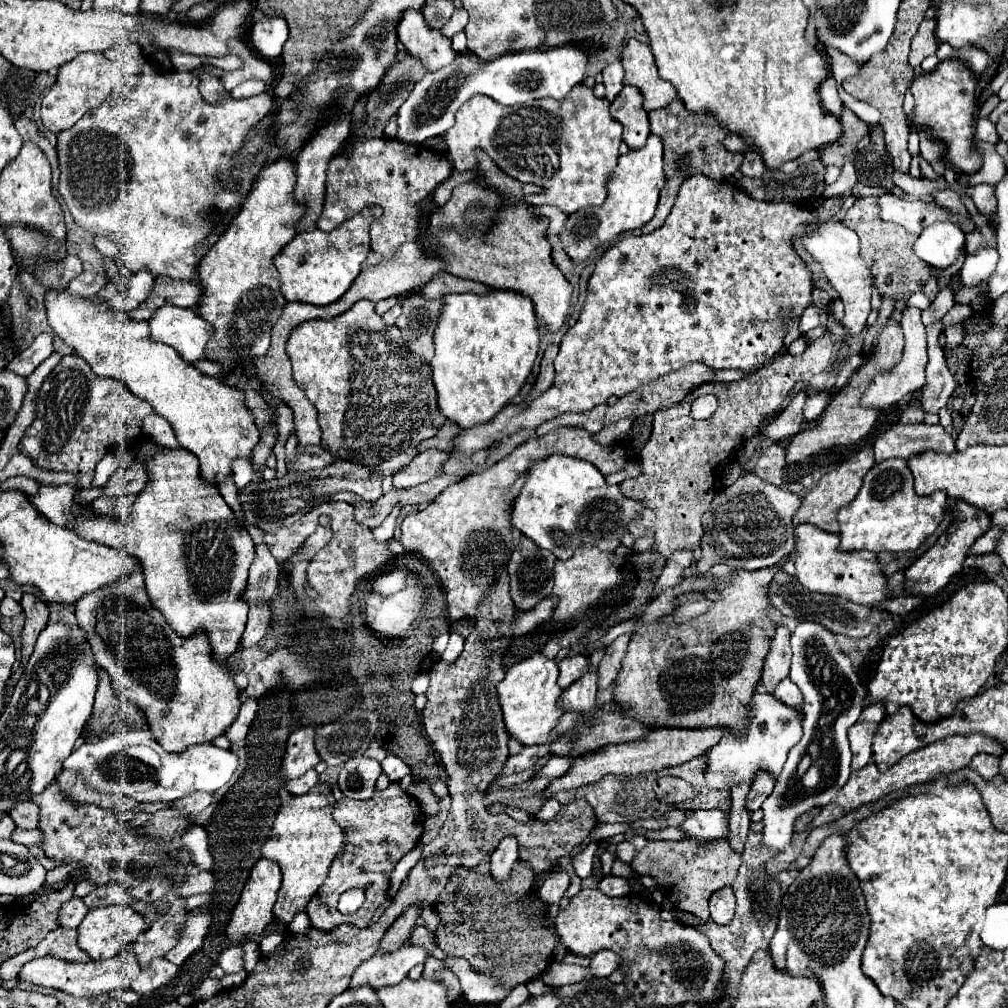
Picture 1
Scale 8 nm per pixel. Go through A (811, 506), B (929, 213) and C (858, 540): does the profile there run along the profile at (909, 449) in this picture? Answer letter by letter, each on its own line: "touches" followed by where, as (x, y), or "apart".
A: touches (873, 455)
B: apart
C: touches (891, 458)

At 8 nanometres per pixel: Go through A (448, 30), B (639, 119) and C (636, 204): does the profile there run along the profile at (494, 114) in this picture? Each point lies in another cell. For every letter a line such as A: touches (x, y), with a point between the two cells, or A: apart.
A: apart
B: touches (616, 121)
C: touches (605, 188)

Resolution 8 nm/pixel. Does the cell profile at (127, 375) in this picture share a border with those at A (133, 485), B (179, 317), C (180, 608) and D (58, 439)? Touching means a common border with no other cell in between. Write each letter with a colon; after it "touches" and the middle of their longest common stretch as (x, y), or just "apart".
A: apart
B: touches (168, 345)
C: touches (198, 465)
D: touches (114, 379)

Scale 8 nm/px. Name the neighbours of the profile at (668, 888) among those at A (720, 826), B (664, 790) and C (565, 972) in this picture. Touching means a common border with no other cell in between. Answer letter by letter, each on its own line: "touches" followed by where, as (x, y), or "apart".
A: touches (706, 842)
B: apart
C: apart

